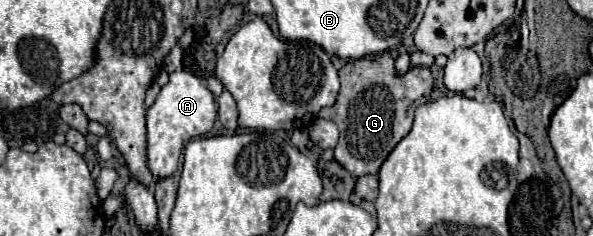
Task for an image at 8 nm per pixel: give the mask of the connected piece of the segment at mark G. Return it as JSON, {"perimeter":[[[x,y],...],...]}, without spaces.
{"perimeter":[[[385,51],[377,57],[363,57],[345,63],[339,71],[339,77],[341,91],[337,103],[319,111],[319,117],[331,119],[341,131],[339,143],[335,147],[335,161],[341,163],[353,177],[367,173],[375,175],[393,147],[411,129],[413,115],[409,115],[409,105],[421,97],[423,103],[429,101],[433,75],[427,67],[411,67],[407,73],[399,75],[395,71],[395,59]]]}

